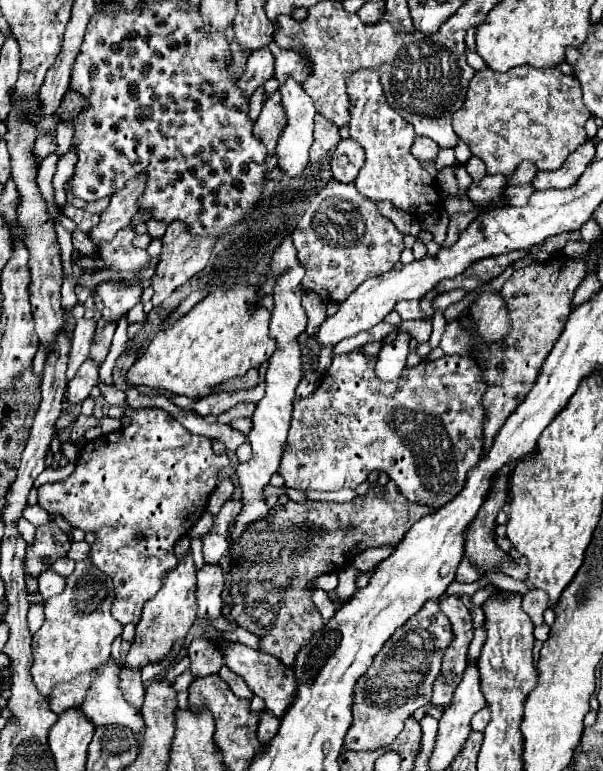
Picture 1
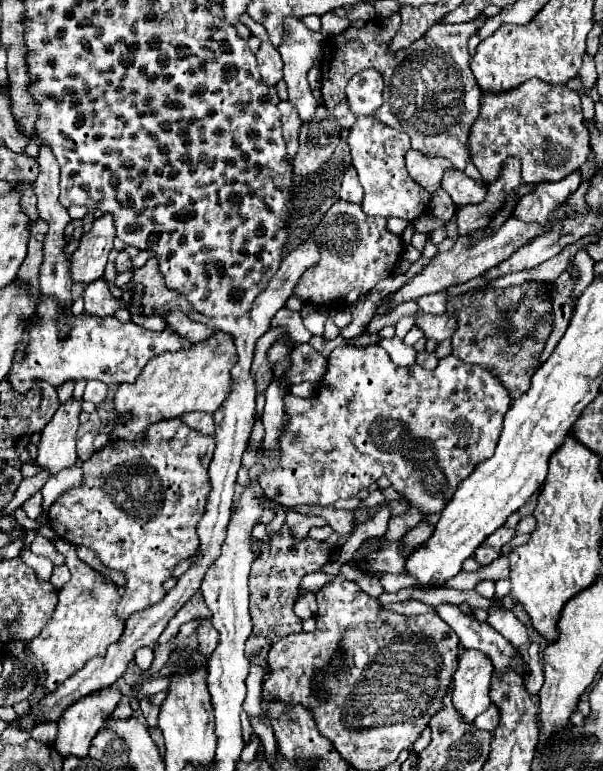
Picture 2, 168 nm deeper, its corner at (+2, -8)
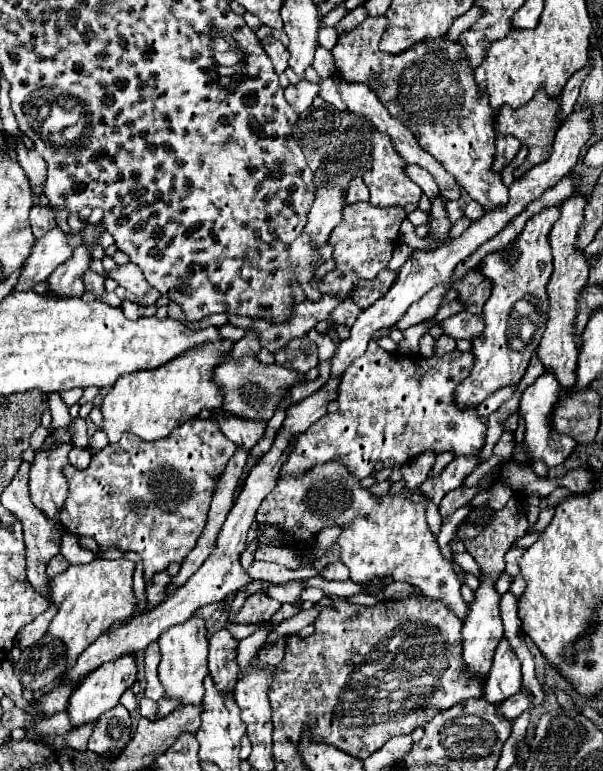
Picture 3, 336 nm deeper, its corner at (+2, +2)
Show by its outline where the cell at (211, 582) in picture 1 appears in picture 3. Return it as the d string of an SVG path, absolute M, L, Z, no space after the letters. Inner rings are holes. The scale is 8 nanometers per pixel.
M225 628L209 638L209 674L213 676L219 690L225 686L235 686L239 666L237 658L233 658L233 650L237 644L239 642Z

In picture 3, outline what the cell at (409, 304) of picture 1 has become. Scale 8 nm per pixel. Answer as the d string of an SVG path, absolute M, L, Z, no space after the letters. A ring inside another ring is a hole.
M457 312L449 318L445 318L441 322L441 328L447 336L459 340L459 338L465 338L465 340L473 340L477 334L481 334L481 316L473 318L473 314L469 312Z

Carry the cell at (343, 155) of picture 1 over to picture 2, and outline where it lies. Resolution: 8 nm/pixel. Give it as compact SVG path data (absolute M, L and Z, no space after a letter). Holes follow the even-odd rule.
M351 166L351 168L345 172L345 176L343 176L341 200L353 202L353 204L361 204L361 200L363 200L363 188L361 188L361 184L359 184L359 178L357 178L357 172L355 172L353 166Z

